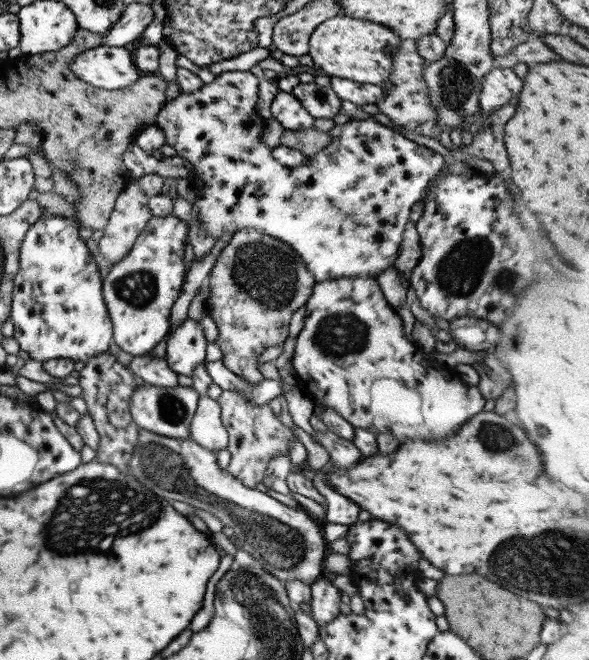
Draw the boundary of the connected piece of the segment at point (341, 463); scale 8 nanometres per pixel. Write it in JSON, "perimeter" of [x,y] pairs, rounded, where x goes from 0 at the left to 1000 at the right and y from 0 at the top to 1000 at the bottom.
{"perimeter":[[[559,652],[533,653],[530,665],[559,686],[559,700],[564,706],[589,709],[615,694],[610,682],[594,667],[579,665]]]}

